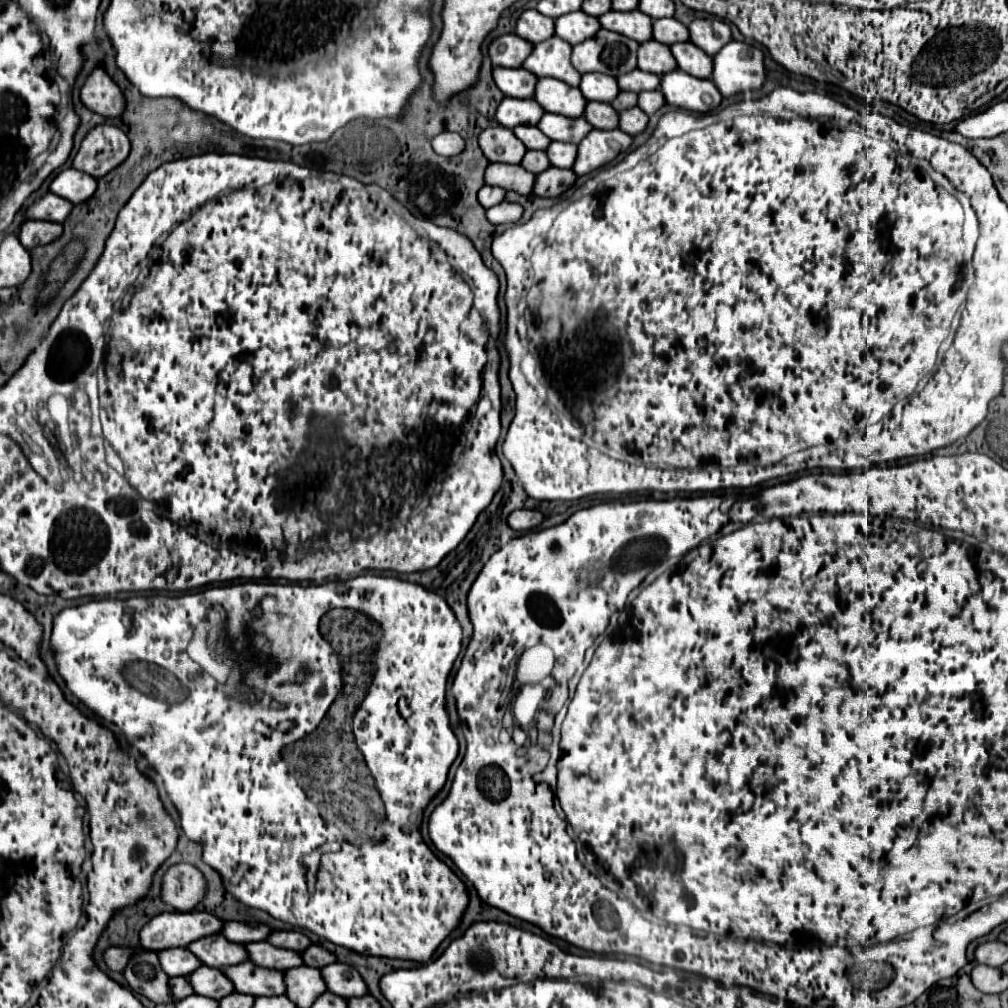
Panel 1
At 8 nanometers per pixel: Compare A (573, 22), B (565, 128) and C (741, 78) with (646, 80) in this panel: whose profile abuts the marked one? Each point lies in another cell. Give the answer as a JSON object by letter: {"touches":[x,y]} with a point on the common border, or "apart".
{"A":"apart","B":"apart","C":"apart"}

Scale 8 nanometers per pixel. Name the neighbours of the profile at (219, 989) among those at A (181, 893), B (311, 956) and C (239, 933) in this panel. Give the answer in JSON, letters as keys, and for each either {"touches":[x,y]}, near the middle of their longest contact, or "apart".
{"A":"apart","B":"apart","C":"apart"}

